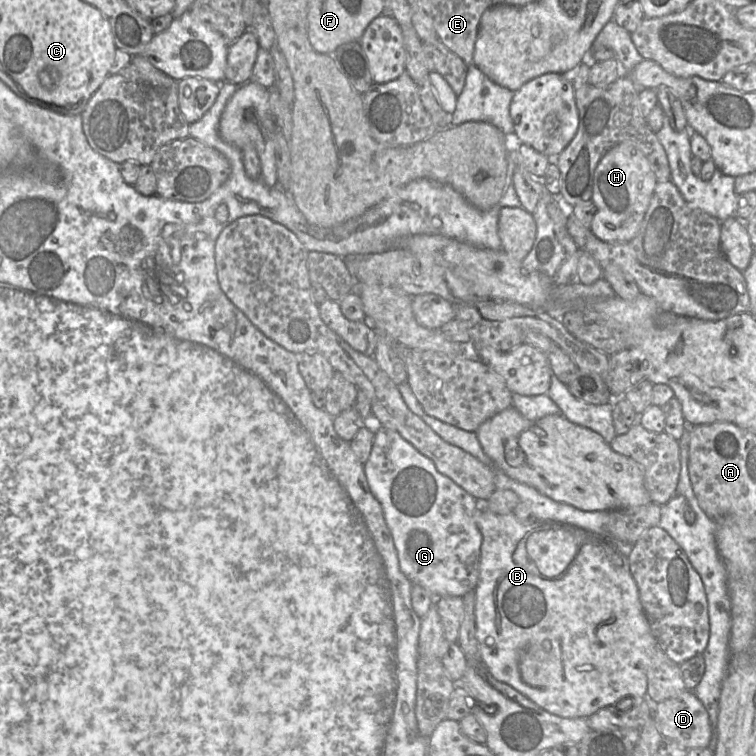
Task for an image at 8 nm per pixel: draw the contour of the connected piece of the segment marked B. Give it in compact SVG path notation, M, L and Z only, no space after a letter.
M479 505L477 525L482 534L479 577L475 588L476 636L482 662L495 679L508 684L545 711L564 718L587 718L598 710L616 705L626 697L647 696L647 671L656 648L659 648L644 612L628 557L620 553L607 535L596 535L582 528L555 522L523 523L513 513L495 514Z

